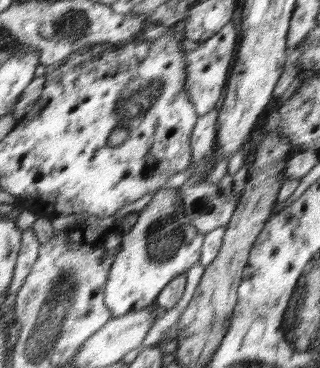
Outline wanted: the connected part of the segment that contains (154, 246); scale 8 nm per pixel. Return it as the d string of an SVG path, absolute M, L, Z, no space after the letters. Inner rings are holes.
M180 189L157 191L151 202L138 214L135 225L122 236L120 253L116 255L104 291L104 302L111 309L112 317L131 314L132 311L143 310L154 303L161 290L173 278L180 277L181 273L185 273L197 259L200 259L201 243L204 243L203 235L189 220L183 199L180 199Z

